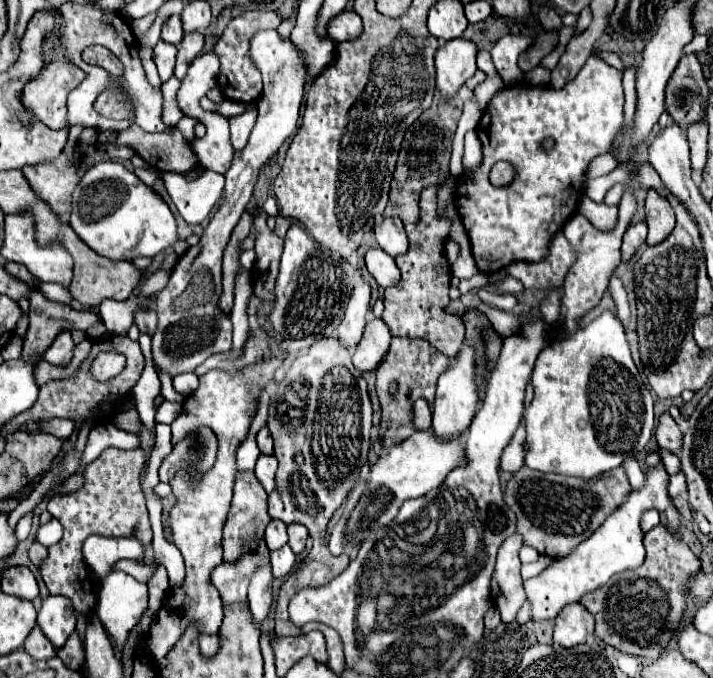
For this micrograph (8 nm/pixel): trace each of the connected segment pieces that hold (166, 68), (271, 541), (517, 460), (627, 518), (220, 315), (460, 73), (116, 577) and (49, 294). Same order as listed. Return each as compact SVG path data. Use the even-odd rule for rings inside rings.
M158 41L154 47L154 63L158 65L158 75L162 81L170 79L174 75L174 63L176 63L176 47L164 41Z
M272 519L266 527L266 533L264 533L264 539L266 539L266 545L270 547L270 551L276 551L280 549L282 545L288 543L288 535L286 535L286 525L278 519Z
M525 418L522 421L510 441L510 445L504 449L502 453L502 461L500 461L500 469L502 471L518 471L524 465L524 437L526 437Z
M662 461L654 467L648 467L644 471L644 485L642 489L630 491L628 499L586 539L582 541L574 551L570 551L568 557L562 559L554 559L554 563L550 567L546 567L540 575L526 579L524 581L524 591L526 591L526 599L532 607L532 615L530 621L544 621L544 619L552 619L560 613L560 609L572 601L578 601L582 595L596 591L598 587L606 585L606 581L622 571L628 569L636 569L642 565L644 561L644 545L642 545L642 515L650 509L656 509L660 513L664 513L669 524L678 531L682 525L682 515L676 509L670 493L668 493L668 473L662 465Z
M276 29L258 31L250 43L250 57L256 69L262 73L264 91L258 99L258 119L250 133L248 145L234 153L232 165L226 171L224 201L204 229L200 243L190 247L176 263L168 285L158 293L158 329L152 337L154 363L162 373L176 377L178 373L194 371L210 355L224 353L232 349L232 323L230 315L218 307L218 297L222 297L222 259L230 235L246 211L252 197L254 185L262 165L278 151L278 147L296 131L300 103L306 87L306 63L300 59L298 47L294 47L290 37L280 37Z
M452 39L436 51L436 89L450 99L478 71L476 45L466 39Z
M110 571L110 575L106 575L98 591L96 615L100 617L104 629L110 633L110 637L116 641L120 649L124 649L128 633L138 625L146 609L148 609L148 587L144 583L138 583L134 577L130 577L124 571Z
M40 283L38 289L40 289L42 295L44 295L46 299L50 299L50 301L58 301L58 303L66 303L66 305L70 305L70 301L72 301L70 291L68 291L66 287L56 285L56 283Z

